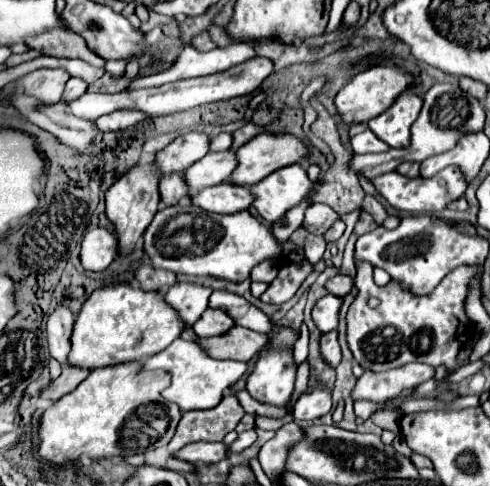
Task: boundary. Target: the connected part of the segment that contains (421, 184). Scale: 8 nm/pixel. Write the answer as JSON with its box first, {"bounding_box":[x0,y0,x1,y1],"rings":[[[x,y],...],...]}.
{"bounding_box":[372,167,468,213],"rings":[[[446,167],[438,175],[434,175],[430,179],[426,179],[426,177],[410,179],[406,175],[390,171],[390,173],[384,173],[384,175],[376,177],[376,179],[372,179],[372,185],[398,211],[404,211],[404,213],[440,213],[450,201],[464,195],[464,191],[468,187],[468,179],[458,167]]]}

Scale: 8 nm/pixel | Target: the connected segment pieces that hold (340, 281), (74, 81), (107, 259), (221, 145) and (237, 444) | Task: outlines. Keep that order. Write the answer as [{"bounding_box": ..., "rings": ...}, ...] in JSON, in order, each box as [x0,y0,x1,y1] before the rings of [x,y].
[{"bounding_box":[326,273,354,297],"rings":[[[338,273],[336,277],[332,277],[332,279],[326,283],[326,289],[328,289],[328,293],[332,293],[332,295],[344,297],[344,295],[348,295],[348,293],[354,289],[354,277]]]},{"bounding_box":[62,77,88,105],"rings":[[[70,77],[68,83],[66,83],[66,89],[64,89],[64,95],[62,95],[62,101],[68,105],[72,101],[76,101],[76,97],[80,99],[88,89],[88,83],[78,79],[78,77]]]},{"bounding_box":[80,229,116,271],"rings":[[[94,229],[84,235],[80,263],[86,271],[104,271],[116,257],[116,237],[106,229]]]},{"bounding_box":[210,133,232,151],"rings":[[[220,133],[220,135],[212,137],[210,151],[224,151],[224,149],[230,149],[230,145],[232,145],[232,135],[230,133]]]},{"bounding_box":[230,429,256,453],"rings":[[[250,429],[250,431],[242,431],[240,435],[238,435],[238,439],[230,445],[230,451],[232,453],[238,453],[238,451],[244,451],[244,449],[248,449],[254,441],[256,441],[256,429]]]}]

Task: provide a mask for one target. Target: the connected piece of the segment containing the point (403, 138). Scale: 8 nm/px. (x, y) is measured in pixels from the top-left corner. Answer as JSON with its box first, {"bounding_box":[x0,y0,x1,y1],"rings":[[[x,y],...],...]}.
{"bounding_box":[368,93,422,147],"rings":[[[400,93],[398,99],[382,115],[374,117],[368,127],[390,147],[408,147],[410,127],[418,119],[422,109],[422,99],[412,93]]]}

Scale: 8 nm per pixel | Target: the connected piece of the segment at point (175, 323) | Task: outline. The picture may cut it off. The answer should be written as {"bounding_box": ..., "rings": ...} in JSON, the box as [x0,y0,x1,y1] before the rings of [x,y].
{"bounding_box":[68,285,184,371],"rings":[[[108,285],[94,291],[74,323],[70,337],[72,349],[68,353],[68,365],[86,371],[110,367],[128,361],[144,361],[146,357],[166,349],[180,333],[184,325],[178,313],[168,307],[162,293],[146,293],[140,287]]]}

